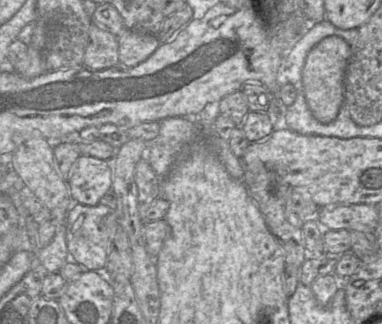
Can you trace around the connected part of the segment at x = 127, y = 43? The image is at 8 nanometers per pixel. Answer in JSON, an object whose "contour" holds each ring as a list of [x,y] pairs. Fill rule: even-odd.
{"contour":[[[126,29],[118,36],[119,63],[122,67],[134,67],[147,60],[160,45],[156,34]]]}

